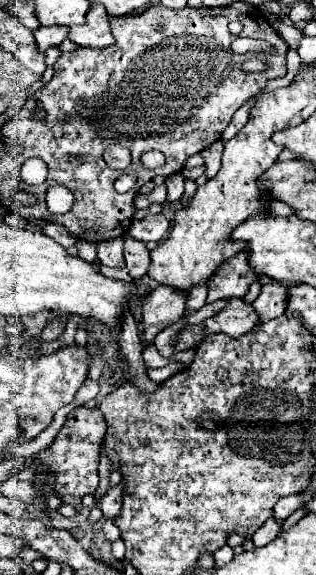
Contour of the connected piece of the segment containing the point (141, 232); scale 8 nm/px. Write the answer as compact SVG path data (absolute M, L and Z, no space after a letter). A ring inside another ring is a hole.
M149 214L141 220L133 220L129 234L143 242L161 242L169 234L169 222L163 214Z

